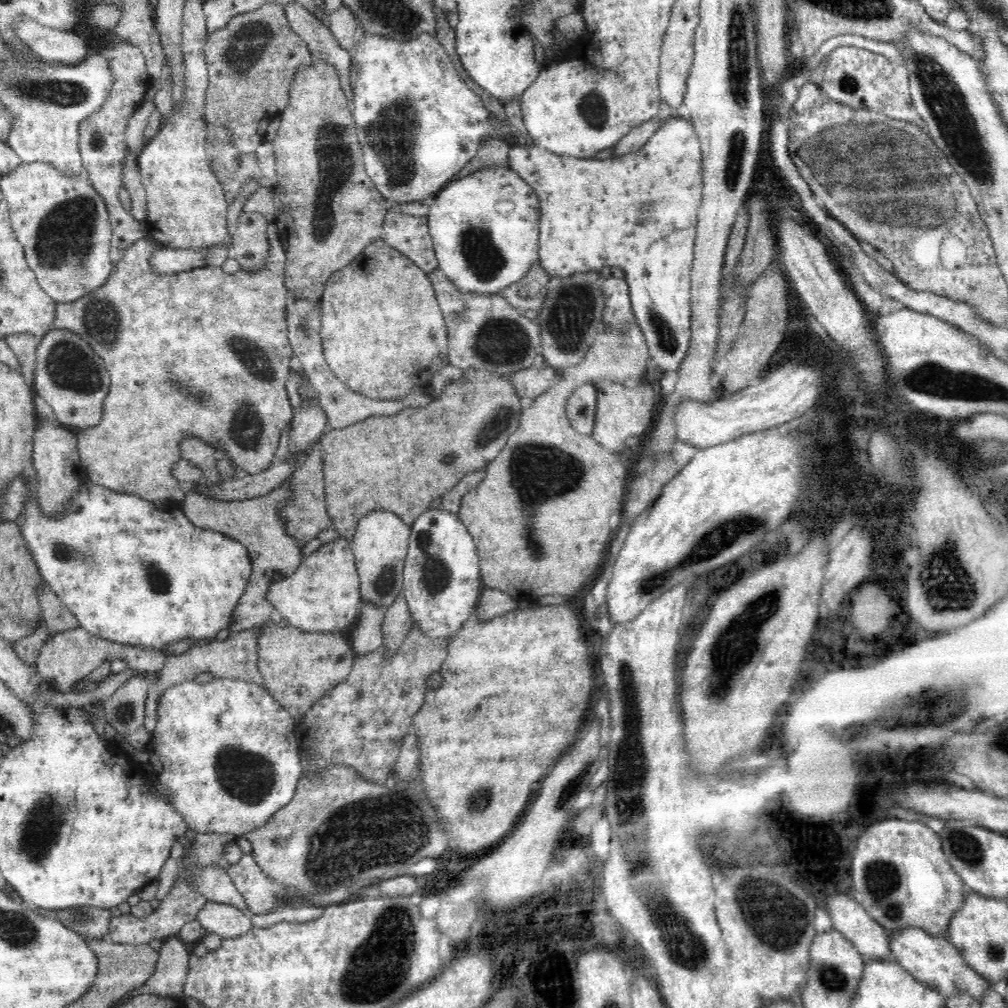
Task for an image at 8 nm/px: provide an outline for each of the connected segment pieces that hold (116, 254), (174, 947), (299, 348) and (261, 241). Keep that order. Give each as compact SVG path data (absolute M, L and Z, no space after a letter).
M114 31L100 32L92 40L91 51L97 50L106 57L115 79L110 97L90 118L82 120L79 127L79 151L83 166L88 171L88 178L92 187L98 191L99 196L105 201L109 212L109 221L112 227L111 260L116 264L126 252L126 249L137 240L144 238L149 232L147 224L134 219L130 211L123 208L120 201L120 189L123 187L122 175L126 155L130 152L126 143L126 128L128 119L140 108L147 89L152 84L144 53L129 41L120 38Z
M178 936L164 940L154 974L141 986L131 990L131 997L148 993L169 999L182 999L184 981L188 972L190 952Z
M289 298L286 304L286 322L288 325L289 342L293 349L293 356L297 358L298 364L305 371L309 382L319 394L319 404L325 410L329 428L343 429L351 424L365 421L369 416L386 415L392 416L396 412L400 412L403 408L423 407L430 401L433 396L428 389L416 389L408 393L404 400L392 399L371 399L363 394L350 391L349 388L330 370L328 363L325 361L321 331L321 306L320 301L311 302L305 298Z
M242 211L238 217L238 226L233 234L233 243L229 248L229 256L235 258L244 271L257 271L265 267L269 255L269 244L267 239L267 226L270 220L266 220L258 212Z

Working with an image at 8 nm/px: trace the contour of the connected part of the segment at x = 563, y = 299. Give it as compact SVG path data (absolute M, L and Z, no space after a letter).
M586 271L585 273L574 273L565 279L548 282L546 300L539 308L537 322L541 326L542 355L547 366L557 372L581 363L585 359L588 349L596 340L597 332L603 324L604 293L601 281L598 271Z

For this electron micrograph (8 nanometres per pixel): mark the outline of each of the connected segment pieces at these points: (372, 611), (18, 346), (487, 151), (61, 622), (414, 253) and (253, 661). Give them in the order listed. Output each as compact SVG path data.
M362 602L361 612L353 631L352 650L364 656L383 645L382 626L385 609L374 603Z
M29 332L5 336L5 342L15 352L17 359L20 361L21 373L26 384L32 388L35 379L35 364L39 342Z
M489 135L483 140L482 146L480 146L480 152L474 162L470 162L466 165L458 174L455 174L449 182L454 182L462 176L468 176L476 170L482 170L482 168L492 168L492 166L509 166L509 150L510 145L504 143L502 139Z
M44 578L38 595L40 595L41 616L47 625L50 636L79 627L79 621L75 615L62 605Z
M386 212L381 237L424 272L439 268L427 216Z
M262 627L243 630L233 635L230 634L227 639L222 641L210 640L206 644L196 644L184 654L170 656L166 658L162 670L153 678L153 684L147 690L147 699L145 700L145 727L151 732L156 728L158 720L158 704L162 692L173 688L175 685L185 681L194 681L198 674L202 672L211 672L216 678L230 678L249 681L258 685L264 684L262 674L258 670L258 636L260 636Z

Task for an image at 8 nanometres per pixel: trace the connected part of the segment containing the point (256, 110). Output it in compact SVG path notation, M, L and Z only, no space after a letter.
M276 3L263 4L258 10L236 15L220 30L206 38L203 55L209 73L209 86L205 103L205 120L210 126L221 126L230 130L231 138L246 154L264 142L264 130L274 117L289 104L289 93L301 67L311 64L312 54L307 43L290 28L284 7Z

